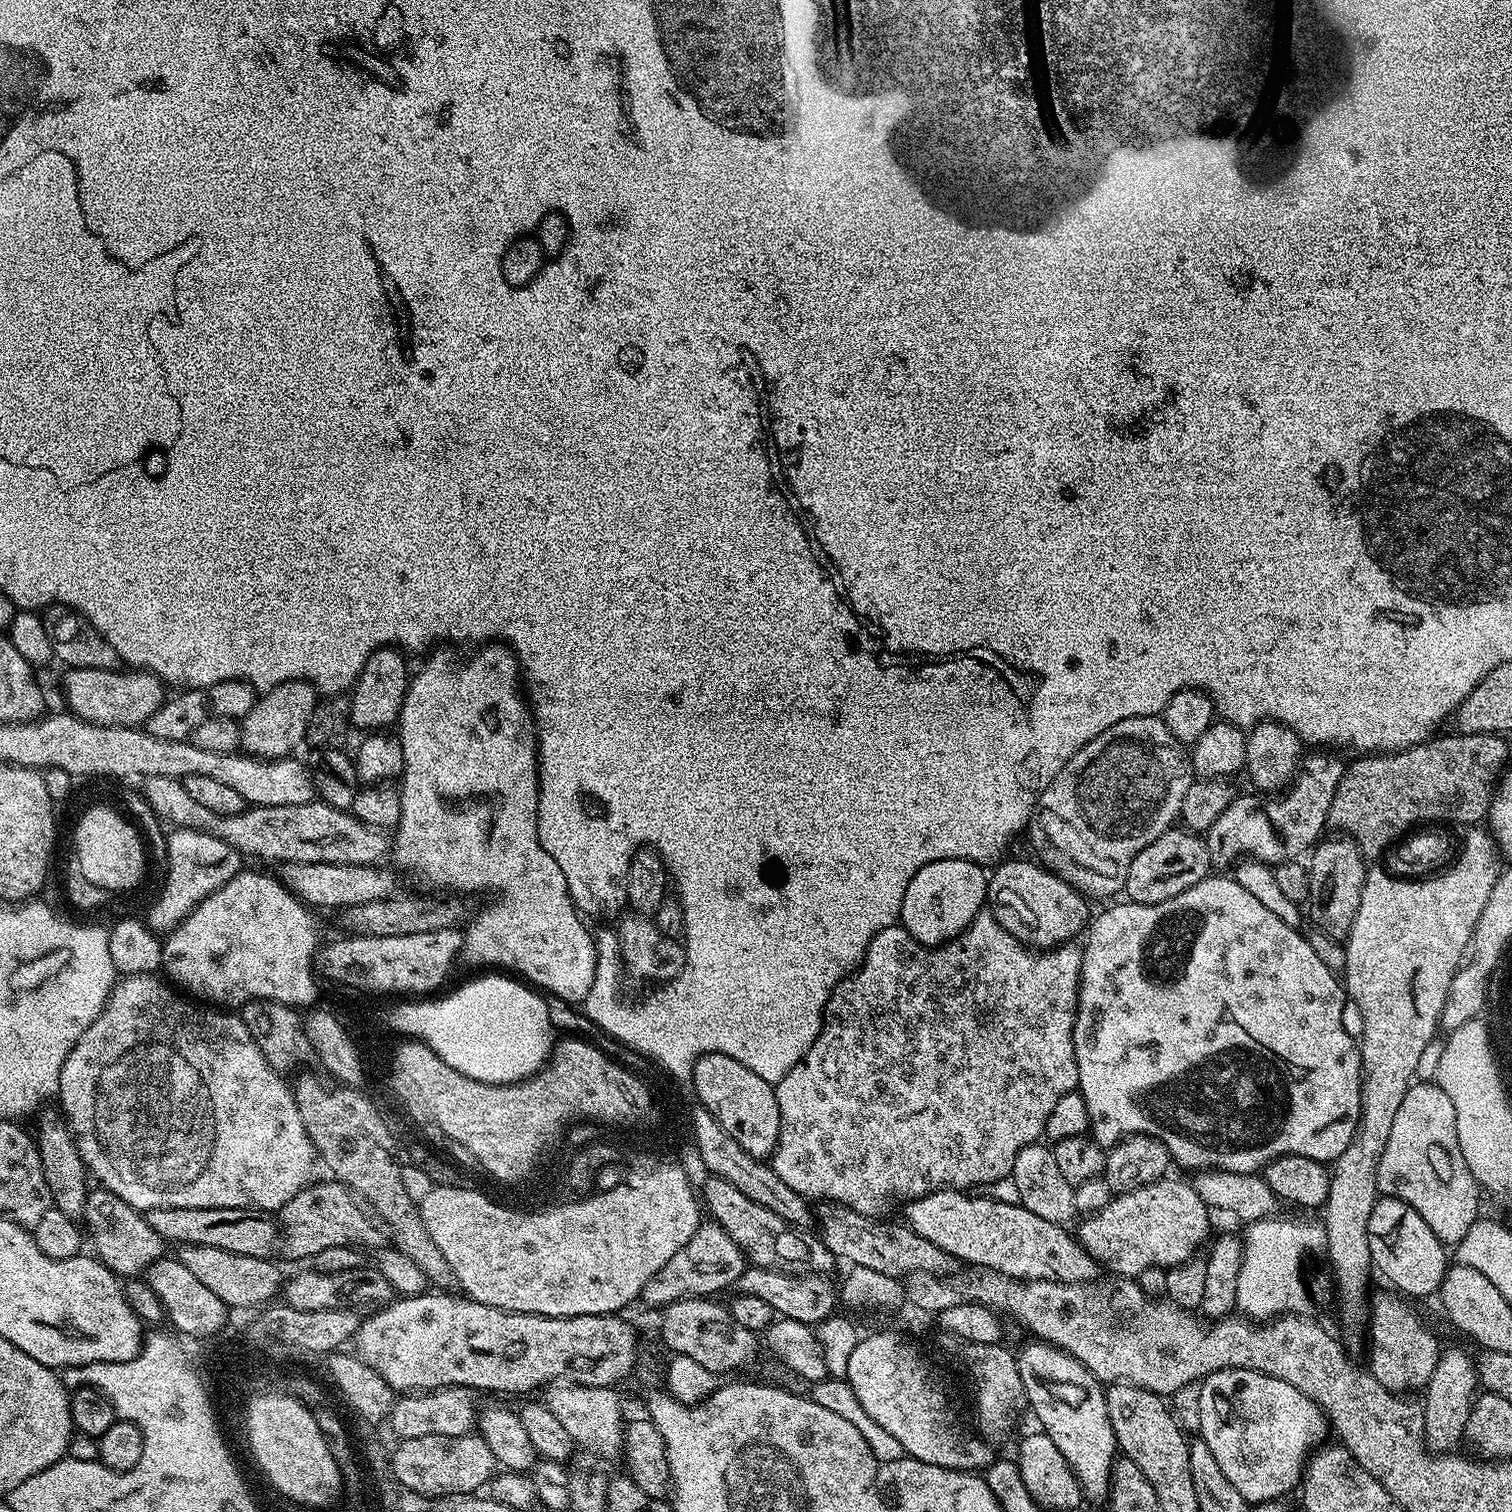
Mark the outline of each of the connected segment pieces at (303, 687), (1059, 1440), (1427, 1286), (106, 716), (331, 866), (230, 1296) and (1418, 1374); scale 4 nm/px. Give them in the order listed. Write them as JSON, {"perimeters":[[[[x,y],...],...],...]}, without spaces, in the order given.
{"perimeters":[[[[287,680],[278,686],[274,686],[268,692],[263,693],[257,699],[256,704],[246,714],[244,719],[239,721],[240,725],[240,748],[249,756],[258,756],[262,760],[282,760],[293,755],[292,752],[299,744],[305,743],[304,735],[306,726],[314,714],[318,703],[316,687],[308,680]]],[[[1031,1343],[1018,1352],[1016,1361],[1024,1393],[1028,1399],[1027,1407],[1036,1415],[1036,1420],[1040,1423],[1037,1425],[1048,1435],[1050,1442],[1054,1442],[1054,1446],[1058,1446],[1062,1458],[1066,1458],[1066,1462],[1070,1462],[1070,1470],[1074,1470],[1074,1474],[1078,1478],[1085,1501],[1107,1501],[1112,1463],[1118,1458],[1118,1449],[1114,1438],[1114,1426],[1110,1426],[1110,1414],[1106,1414],[1105,1385],[1101,1384],[1094,1374],[1090,1374],[1090,1370],[1086,1370],[1086,1366],[1079,1364],[1069,1352],[1064,1352],[1052,1344]]],[[[1381,1195],[1374,1210],[1370,1210],[1368,1237],[1375,1271],[1386,1276],[1399,1293],[1428,1296],[1439,1291],[1450,1267],[1450,1256],[1448,1260],[1444,1253],[1446,1245],[1430,1230],[1418,1211],[1396,1197]]],[[[68,668],[65,673],[64,700],[68,703],[65,704],[67,711],[91,724],[138,728],[147,723],[150,714],[154,714],[154,710],[158,710],[166,699],[164,681],[147,670]]],[[[286,862],[280,864],[278,879],[289,890],[313,910],[320,908],[337,908],[343,910],[350,906],[358,906],[362,902],[378,902],[382,898],[397,895],[397,873],[391,867],[377,866],[342,866],[334,862]]],[[[181,1244],[178,1248],[178,1259],[198,1282],[203,1282],[218,1298],[222,1298],[229,1309],[252,1308],[255,1304],[260,1304],[263,1300],[268,1300],[272,1295],[279,1293],[282,1288],[282,1276],[272,1265],[271,1259],[250,1258],[242,1254],[234,1254],[226,1250],[218,1250],[214,1246],[192,1246]]],[[[1395,1291],[1380,1292],[1371,1297],[1370,1319],[1366,1324],[1366,1352],[1368,1348],[1368,1361],[1366,1367],[1372,1377],[1382,1386],[1389,1388],[1391,1392],[1407,1393],[1407,1388],[1423,1390],[1427,1388],[1430,1378],[1434,1374],[1434,1366],[1438,1366],[1442,1344],[1436,1341],[1436,1336],[1403,1304],[1401,1297]]]]}

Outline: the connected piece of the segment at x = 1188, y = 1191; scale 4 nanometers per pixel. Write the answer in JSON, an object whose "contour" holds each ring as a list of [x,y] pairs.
{"contour":[[[1155,1180],[1141,1188],[1113,1195],[1112,1201],[1093,1216],[1085,1216],[1079,1222],[1080,1245],[1094,1257],[1101,1269],[1121,1278],[1137,1278],[1144,1270],[1160,1267],[1165,1270],[1178,1267],[1197,1255],[1200,1247],[1210,1240],[1208,1231],[1212,1228],[1212,1220],[1208,1217],[1210,1207],[1195,1192],[1188,1180]]]}

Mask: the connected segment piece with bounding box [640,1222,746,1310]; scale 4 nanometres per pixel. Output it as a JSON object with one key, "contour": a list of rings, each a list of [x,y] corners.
{"contour":[[[715,1222],[701,1223],[699,1230],[646,1282],[646,1286],[640,1292],[640,1300],[648,1303],[650,1307],[663,1310],[668,1305],[679,1300],[689,1300],[691,1296],[702,1296],[705,1298],[715,1297],[715,1292],[724,1292],[735,1285],[736,1280],[744,1273],[746,1257],[744,1251],[730,1238],[725,1228]]]}

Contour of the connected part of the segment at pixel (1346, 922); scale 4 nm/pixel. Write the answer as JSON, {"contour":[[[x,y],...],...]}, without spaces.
{"contour":[[[1324,838],[1311,849],[1312,861],[1307,861],[1310,890],[1306,901],[1306,912],[1316,919],[1315,927],[1330,934],[1330,938],[1347,941],[1354,926],[1354,914],[1358,914],[1358,902],[1362,902],[1362,886],[1366,871],[1365,857],[1360,855],[1355,840],[1351,838]]]}

